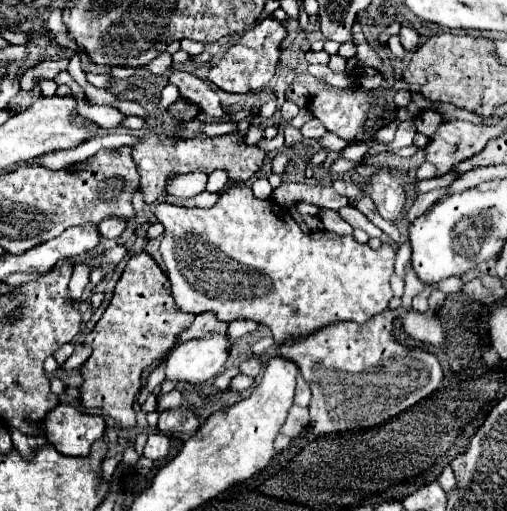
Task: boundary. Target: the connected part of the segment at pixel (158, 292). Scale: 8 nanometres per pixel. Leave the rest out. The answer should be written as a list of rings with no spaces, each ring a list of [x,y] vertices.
[[[146,254],[130,256],[116,288],[112,302],[86,336],[84,346],[92,350],[90,358],[78,368],[82,374],[80,404],[84,408],[100,408],[102,414],[112,418],[120,430],[130,432],[136,426],[136,414],[132,410],[134,398],[142,386],[140,378],[144,368],[162,360],[166,350],[172,350],[178,336],[194,322],[194,314],[182,312],[172,296],[170,280]]]

